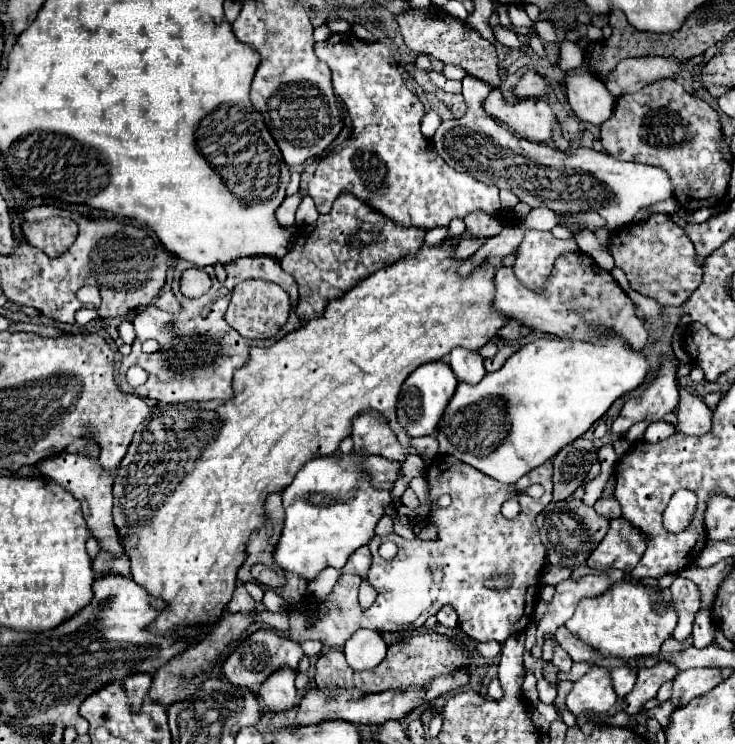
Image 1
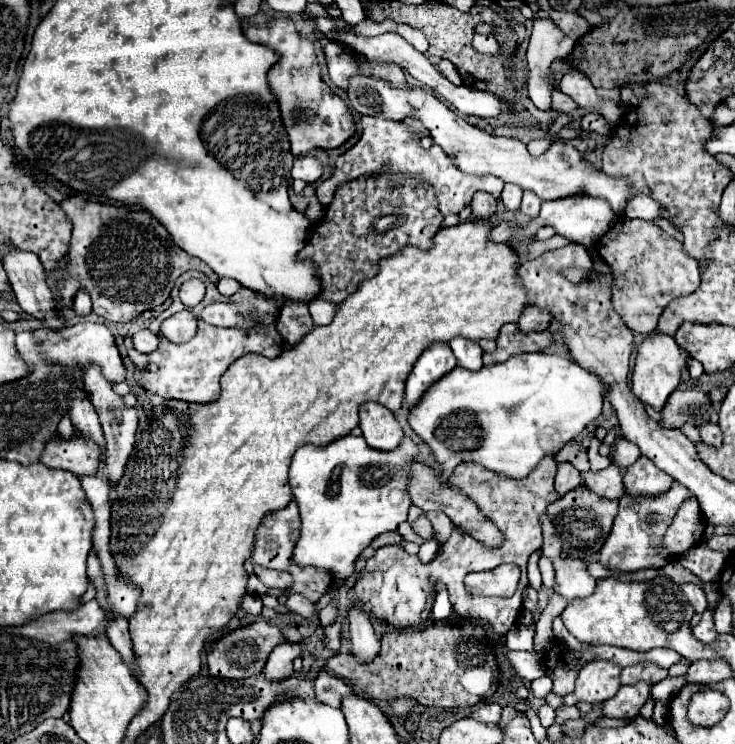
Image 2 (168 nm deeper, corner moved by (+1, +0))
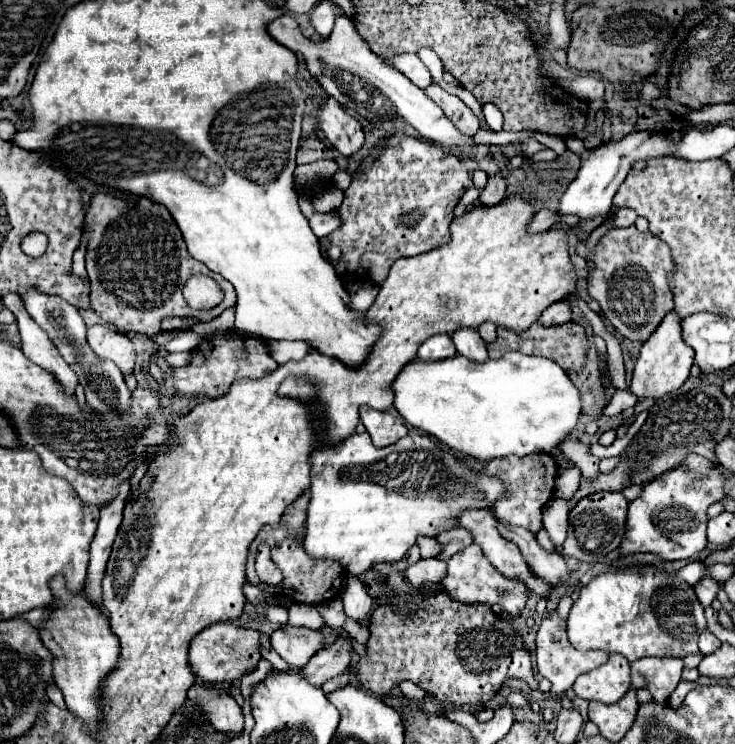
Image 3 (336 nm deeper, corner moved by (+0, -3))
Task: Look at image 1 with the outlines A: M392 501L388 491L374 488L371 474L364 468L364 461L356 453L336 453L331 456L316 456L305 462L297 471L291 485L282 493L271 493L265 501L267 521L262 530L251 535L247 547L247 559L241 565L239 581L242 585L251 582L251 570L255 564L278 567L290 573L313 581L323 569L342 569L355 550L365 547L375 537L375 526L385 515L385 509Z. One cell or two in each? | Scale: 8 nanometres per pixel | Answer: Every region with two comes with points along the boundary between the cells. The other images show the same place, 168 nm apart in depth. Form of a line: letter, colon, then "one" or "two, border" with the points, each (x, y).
A: two, border (280, 493), (284, 518), (283, 527), (273, 553), (275, 565)

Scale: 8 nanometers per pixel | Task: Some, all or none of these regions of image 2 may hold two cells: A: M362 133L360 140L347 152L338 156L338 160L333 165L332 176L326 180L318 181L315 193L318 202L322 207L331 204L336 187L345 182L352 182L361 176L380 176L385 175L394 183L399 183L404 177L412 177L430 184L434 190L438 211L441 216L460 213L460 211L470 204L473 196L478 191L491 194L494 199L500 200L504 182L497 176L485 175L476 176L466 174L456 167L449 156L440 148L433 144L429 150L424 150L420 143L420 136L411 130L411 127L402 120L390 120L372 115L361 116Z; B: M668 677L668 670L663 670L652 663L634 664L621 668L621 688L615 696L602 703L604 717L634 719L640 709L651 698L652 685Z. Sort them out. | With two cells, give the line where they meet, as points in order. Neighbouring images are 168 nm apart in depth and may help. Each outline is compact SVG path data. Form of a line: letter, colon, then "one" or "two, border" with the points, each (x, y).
A: one
B: two, border (653, 683), (648, 680), (641, 680), (630, 685), (621, 685)

